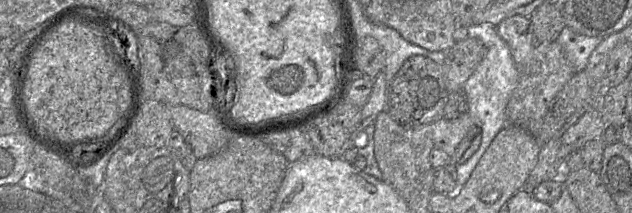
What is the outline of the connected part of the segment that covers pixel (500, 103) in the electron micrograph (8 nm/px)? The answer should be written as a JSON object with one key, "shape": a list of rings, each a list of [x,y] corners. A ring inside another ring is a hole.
{"shape":[[[490,23],[470,24],[468,36],[479,40],[485,48],[485,56],[463,86],[468,103],[468,113],[481,129],[482,140],[478,150],[464,164],[455,167],[456,183],[463,187],[473,170],[497,134],[507,125],[506,107],[519,80],[519,72],[506,42],[498,35],[496,26]]]}

